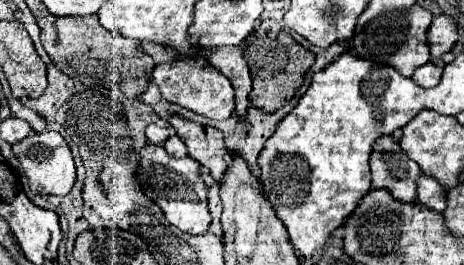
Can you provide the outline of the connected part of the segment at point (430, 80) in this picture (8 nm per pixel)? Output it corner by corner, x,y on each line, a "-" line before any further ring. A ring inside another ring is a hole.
428,62
428,64
420,66
420,68
414,72
412,80
414,80
418,86
422,86
422,88
434,88
434,86
440,82
440,76
442,76
442,68
438,68
436,64

